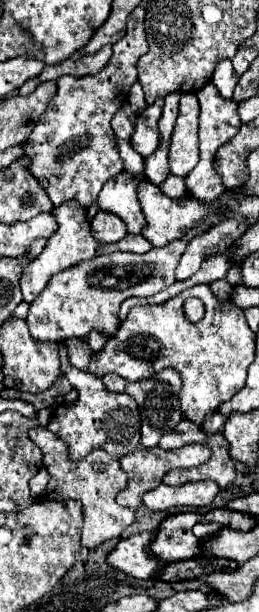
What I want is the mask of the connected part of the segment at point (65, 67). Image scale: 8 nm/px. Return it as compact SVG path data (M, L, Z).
M103 46L99 52L95 54L87 54L87 56L73 56L61 64L55 66L45 66L43 72L39 76L29 78L17 92L21 96L29 96L39 84L47 82L47 80L57 80L59 76L71 74L71 76L87 76L87 74L97 74L111 58L111 46Z

